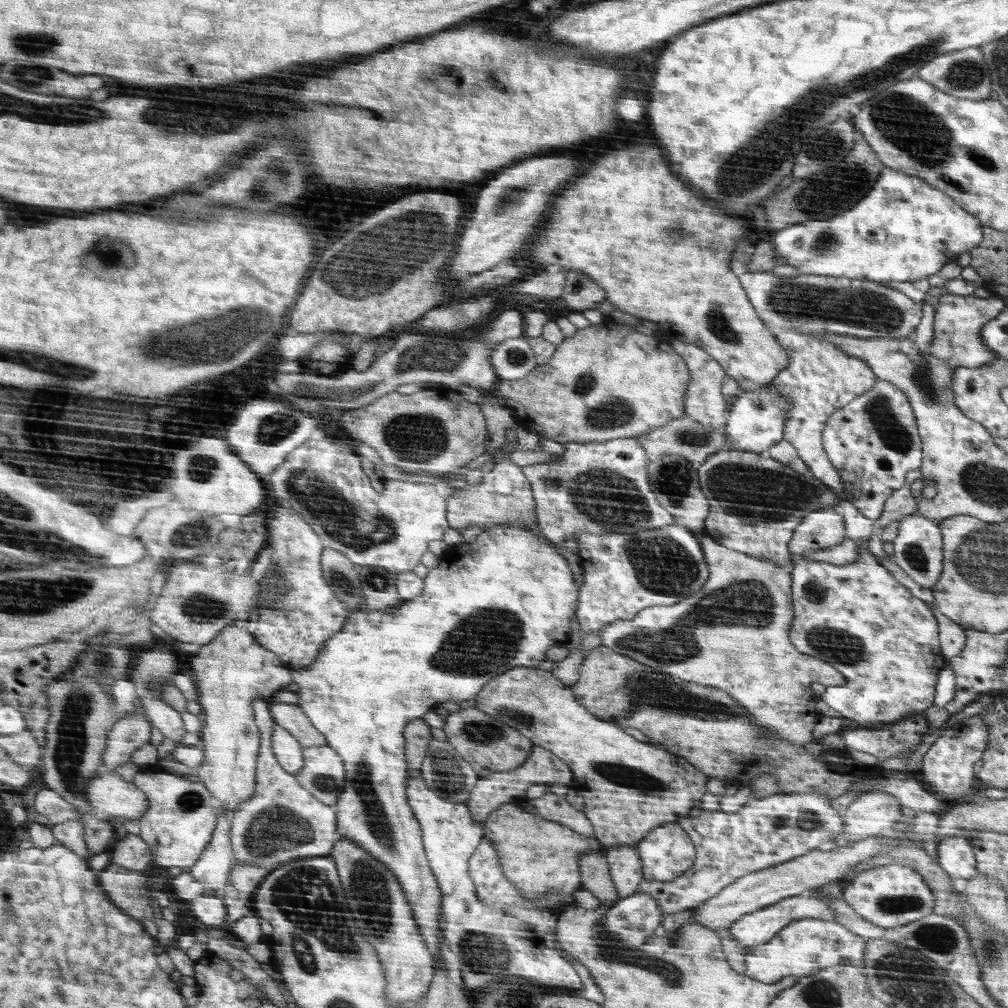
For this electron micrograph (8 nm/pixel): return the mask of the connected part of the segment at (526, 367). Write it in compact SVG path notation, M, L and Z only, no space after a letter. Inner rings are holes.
M526 336L506 339L494 347L492 356L495 377L499 380L525 378L536 367L534 351Z

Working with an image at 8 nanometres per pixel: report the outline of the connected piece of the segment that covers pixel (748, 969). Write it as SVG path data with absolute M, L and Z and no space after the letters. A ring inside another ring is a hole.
M802 918L784 926L774 938L765 944L745 948L745 974L760 982L778 982L781 978L796 976L809 977L819 970L850 963L862 968L865 942L860 936L834 920Z

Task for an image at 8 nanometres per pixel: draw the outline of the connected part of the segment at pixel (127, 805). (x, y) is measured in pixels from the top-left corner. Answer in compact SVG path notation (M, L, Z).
M105 768L88 783L86 798L90 798L102 819L123 817L139 822L142 815L150 810L148 794L142 792L133 780L125 780Z

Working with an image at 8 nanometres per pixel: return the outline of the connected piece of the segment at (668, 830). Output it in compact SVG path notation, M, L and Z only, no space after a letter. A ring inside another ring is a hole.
M677 822L652 830L638 843L637 849L648 881L671 882L688 871L697 856L690 836Z

